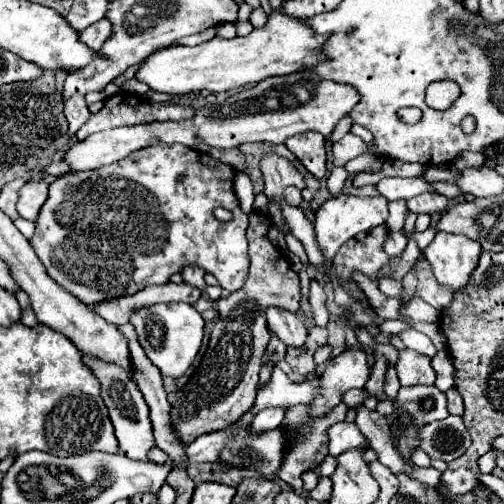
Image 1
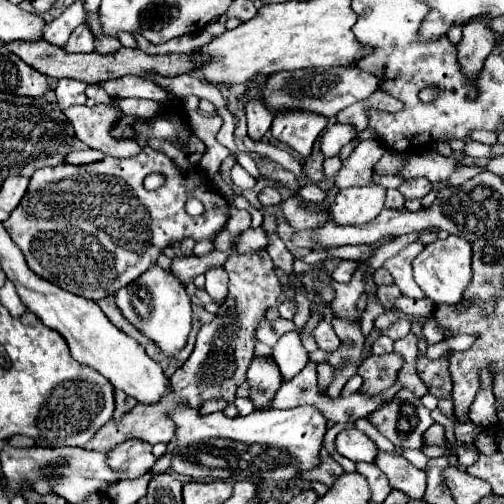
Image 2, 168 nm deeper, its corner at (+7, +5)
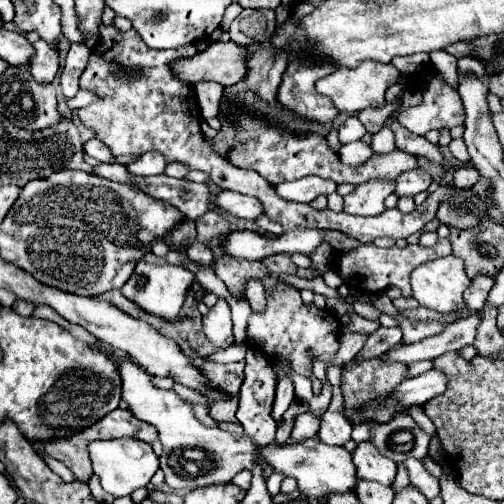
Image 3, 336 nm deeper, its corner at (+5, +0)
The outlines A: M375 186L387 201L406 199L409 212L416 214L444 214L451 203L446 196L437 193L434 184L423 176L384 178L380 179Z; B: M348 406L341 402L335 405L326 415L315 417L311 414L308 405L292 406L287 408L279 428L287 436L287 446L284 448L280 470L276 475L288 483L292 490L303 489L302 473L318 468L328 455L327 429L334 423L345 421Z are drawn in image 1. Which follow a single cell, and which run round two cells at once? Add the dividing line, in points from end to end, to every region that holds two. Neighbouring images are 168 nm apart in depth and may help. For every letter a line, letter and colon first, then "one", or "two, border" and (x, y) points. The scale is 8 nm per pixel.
A: two, border (436, 193), (423, 192), (415, 194), (407, 200)
B: one

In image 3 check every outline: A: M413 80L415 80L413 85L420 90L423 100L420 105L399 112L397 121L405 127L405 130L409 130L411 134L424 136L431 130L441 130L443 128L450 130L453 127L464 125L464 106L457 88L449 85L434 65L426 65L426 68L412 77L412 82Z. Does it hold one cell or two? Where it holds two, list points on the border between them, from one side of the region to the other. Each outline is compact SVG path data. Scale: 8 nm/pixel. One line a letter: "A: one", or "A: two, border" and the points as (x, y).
A: one

